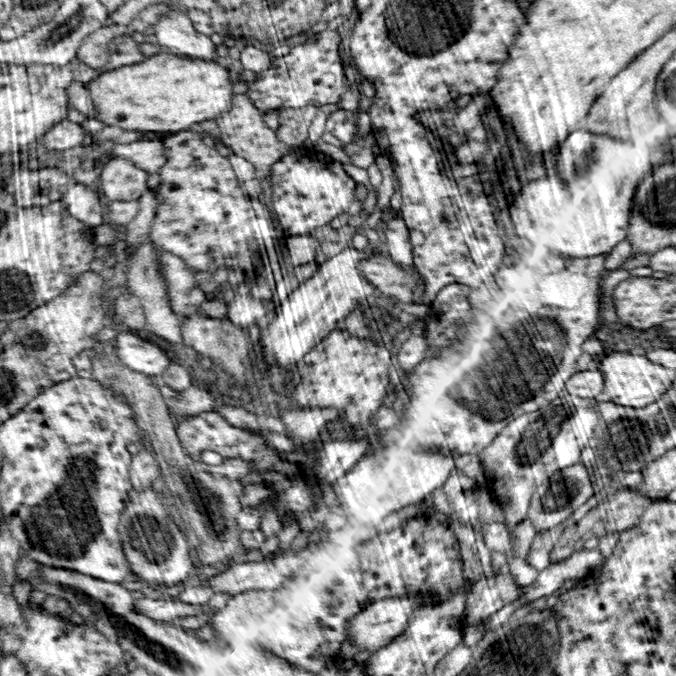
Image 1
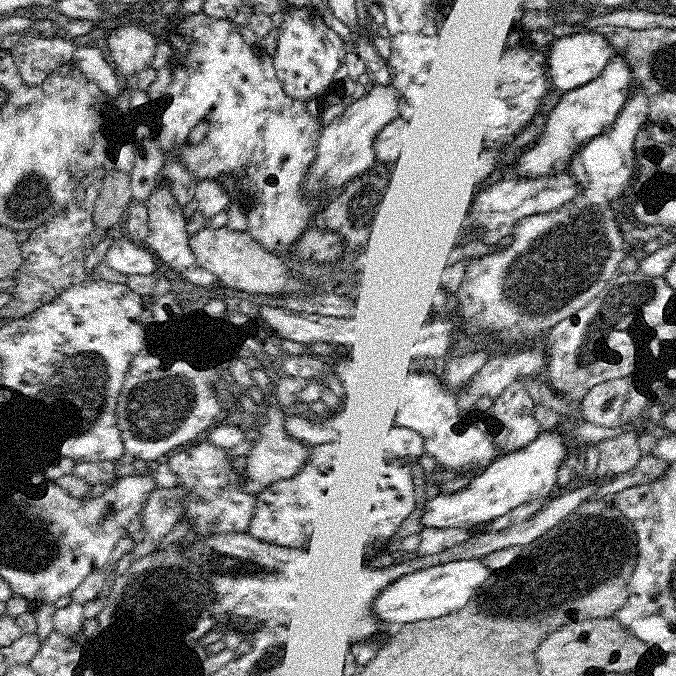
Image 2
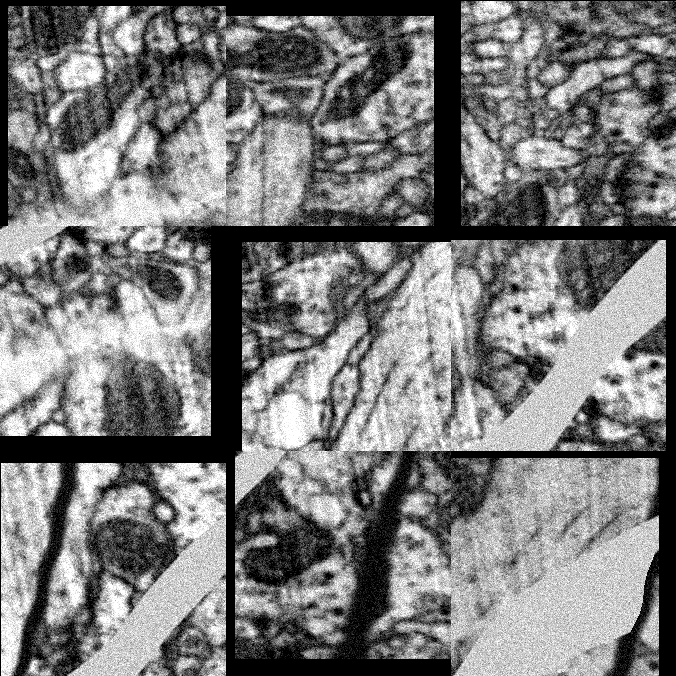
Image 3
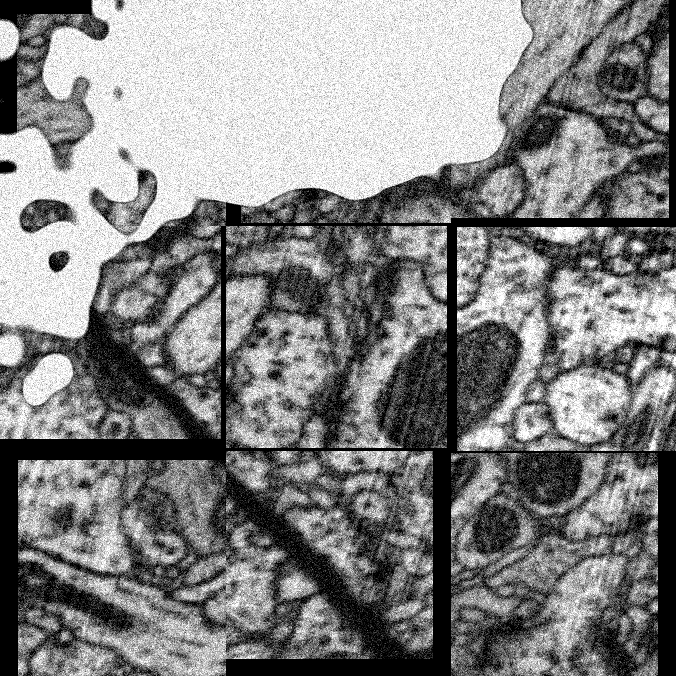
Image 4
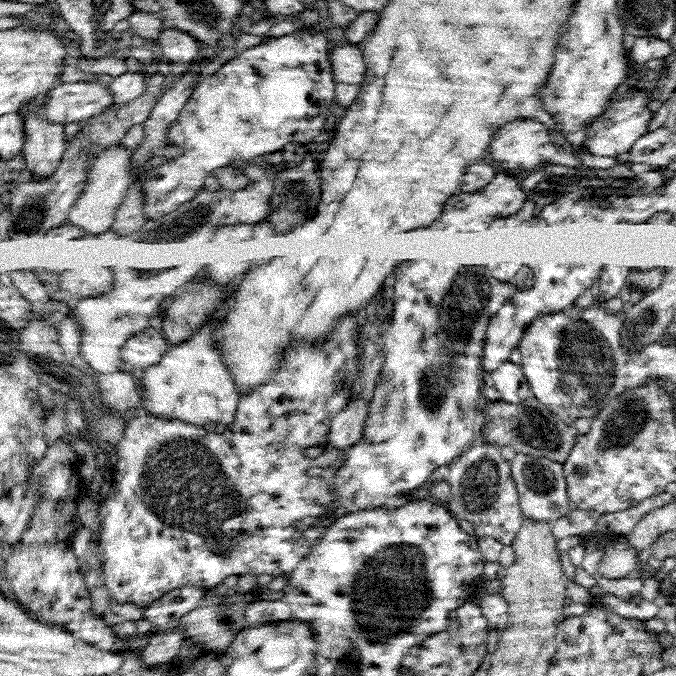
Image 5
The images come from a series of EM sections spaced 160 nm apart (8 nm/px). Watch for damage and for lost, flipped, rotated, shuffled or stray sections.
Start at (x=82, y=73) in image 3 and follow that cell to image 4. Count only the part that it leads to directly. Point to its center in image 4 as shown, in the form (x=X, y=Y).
(x=131, y=304)

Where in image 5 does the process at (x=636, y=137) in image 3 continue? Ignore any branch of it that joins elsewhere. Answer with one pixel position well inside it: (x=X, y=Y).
(x=182, y=48)

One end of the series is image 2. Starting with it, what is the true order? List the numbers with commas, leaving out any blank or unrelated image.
2, 1, 4, 5, 3

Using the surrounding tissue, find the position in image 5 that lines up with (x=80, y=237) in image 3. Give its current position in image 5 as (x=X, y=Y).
(x=580, y=149)

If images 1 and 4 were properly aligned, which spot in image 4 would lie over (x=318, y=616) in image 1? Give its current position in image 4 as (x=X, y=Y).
(x=274, y=562)

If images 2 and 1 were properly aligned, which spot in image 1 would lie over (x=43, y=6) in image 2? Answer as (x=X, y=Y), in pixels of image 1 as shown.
(x=57, y=136)

